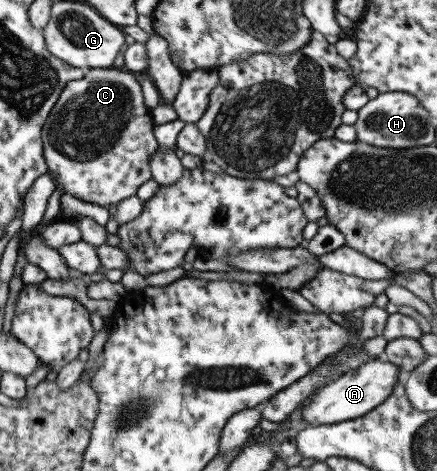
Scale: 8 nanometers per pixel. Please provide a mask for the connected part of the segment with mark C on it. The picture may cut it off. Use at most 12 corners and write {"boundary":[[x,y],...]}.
{"boundary":[[123,69],[71,80],[42,127],[64,192],[112,208],[159,144]]}

